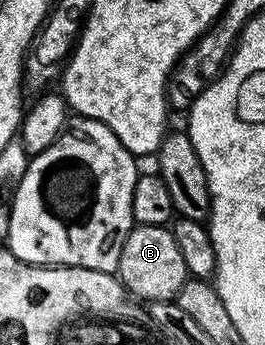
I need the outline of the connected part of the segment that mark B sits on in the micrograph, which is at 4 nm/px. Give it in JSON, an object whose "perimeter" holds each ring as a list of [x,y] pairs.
{"perimeter":[[[135,225],[124,241],[124,249],[120,249],[116,275],[135,300],[146,299],[147,304],[171,302],[188,278],[184,257],[180,254],[180,245],[176,245],[173,230],[169,226]]]}

